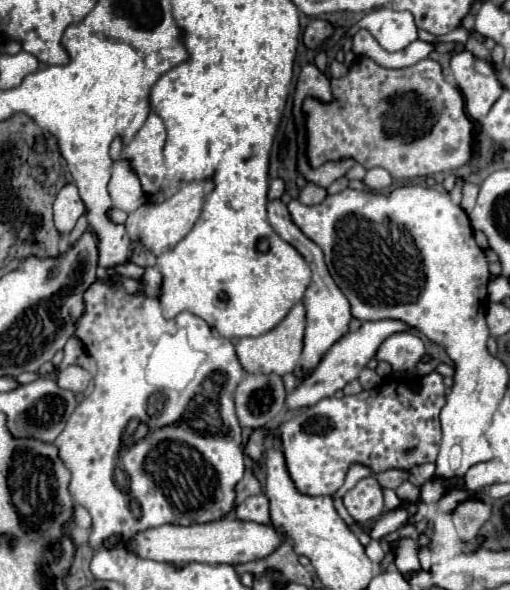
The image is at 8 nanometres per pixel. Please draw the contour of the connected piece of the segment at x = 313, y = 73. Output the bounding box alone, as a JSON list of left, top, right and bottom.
[294,65,334,111]

